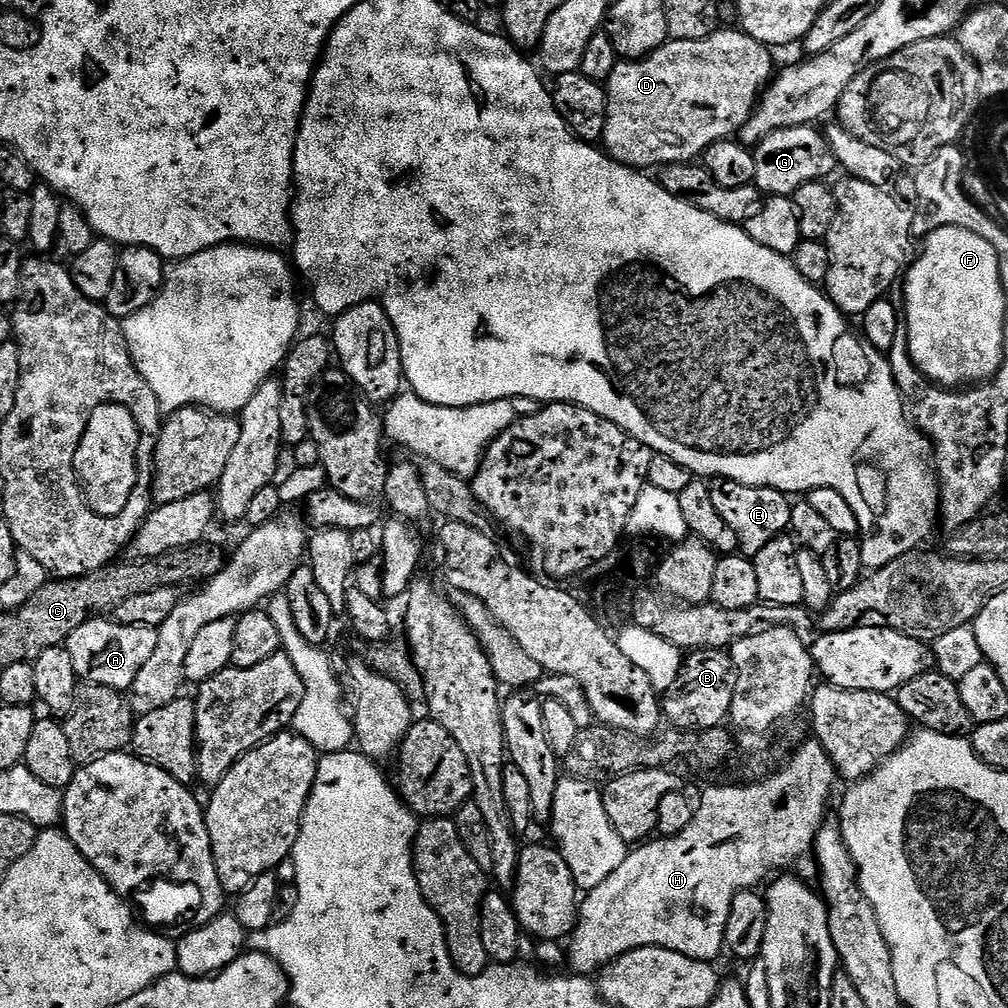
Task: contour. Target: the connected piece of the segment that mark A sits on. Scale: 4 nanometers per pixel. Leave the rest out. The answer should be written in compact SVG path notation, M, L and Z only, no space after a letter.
M112 618L90 619L78 626L78 630L74 630L66 641L74 670L81 681L121 690L131 689L132 683L138 678L138 670L142 670L150 654L154 654L154 646L158 646L155 628L117 624Z

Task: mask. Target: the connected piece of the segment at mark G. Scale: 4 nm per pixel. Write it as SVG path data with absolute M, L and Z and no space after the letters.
M803 124L797 128L787 128L778 132L771 132L767 138L755 145L754 183L761 193L768 196L795 197L802 186L819 180L829 179L832 171L837 171L838 165L832 148L828 145L827 135L819 132L819 127Z

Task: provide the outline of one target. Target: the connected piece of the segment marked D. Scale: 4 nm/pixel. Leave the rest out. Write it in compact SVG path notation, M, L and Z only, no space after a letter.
M718 30L706 38L698 38L697 40L669 39L667 44L662 45L658 50L654 50L642 60L620 60L614 66L614 70L606 82L608 105L606 106L606 126L604 127L604 138L602 141L603 151L607 152L618 163L625 164L627 168L637 170L652 170L648 168L653 168L653 170L659 170L666 164L693 163L697 158L703 157L712 144L717 144L720 140L729 139L733 134L739 133L744 123L756 111L761 95L774 75L774 67L772 68L772 56L768 53L771 52L769 45L750 38L743 30L735 30L736 32L724 31Z

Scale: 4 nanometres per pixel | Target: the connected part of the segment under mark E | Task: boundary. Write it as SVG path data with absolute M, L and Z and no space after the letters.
M718 476L708 484L708 489L718 514L722 514L730 530L734 530L734 535L738 537L739 551L749 558L754 558L758 550L763 550L771 540L785 535L792 527L790 514L793 501L777 488L746 486L742 482Z

